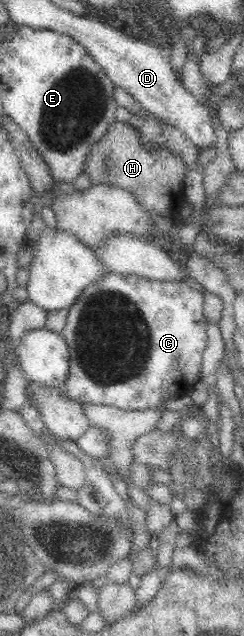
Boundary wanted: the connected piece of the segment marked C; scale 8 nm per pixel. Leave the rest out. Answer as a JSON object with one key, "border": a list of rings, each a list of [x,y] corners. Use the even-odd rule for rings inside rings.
{"border":[[[105,273],[90,282],[68,309],[63,338],[70,354],[62,388],[81,406],[109,406],[125,411],[143,411],[163,402],[189,395],[200,382],[203,354],[207,350],[210,324],[203,314],[204,293],[194,283],[146,279]]]}

